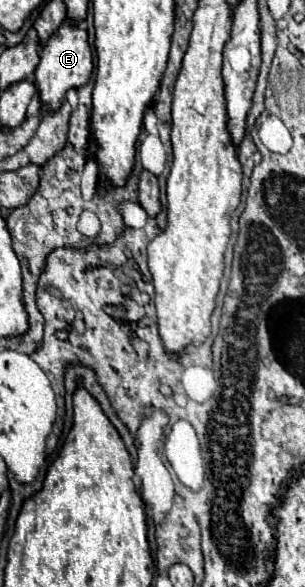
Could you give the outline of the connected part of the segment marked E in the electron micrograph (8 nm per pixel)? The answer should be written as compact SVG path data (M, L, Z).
M65 19L61 29L57 29L57 33L53 33L53 37L47 41L47 45L39 51L39 59L41 61L35 69L35 85L39 91L39 99L41 99L43 111L55 113L63 105L67 91L83 87L89 81L89 75L93 71L87 31L79 29L69 19Z

